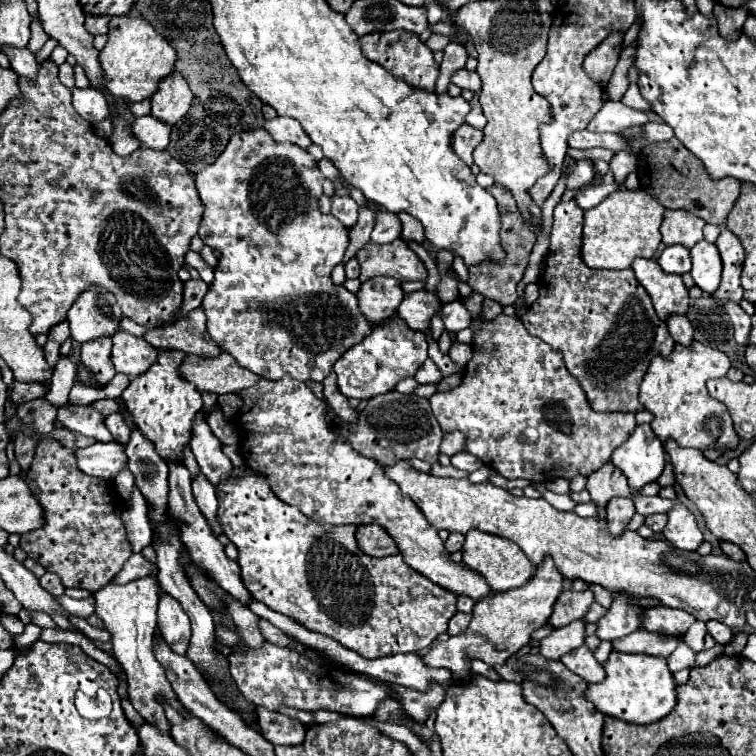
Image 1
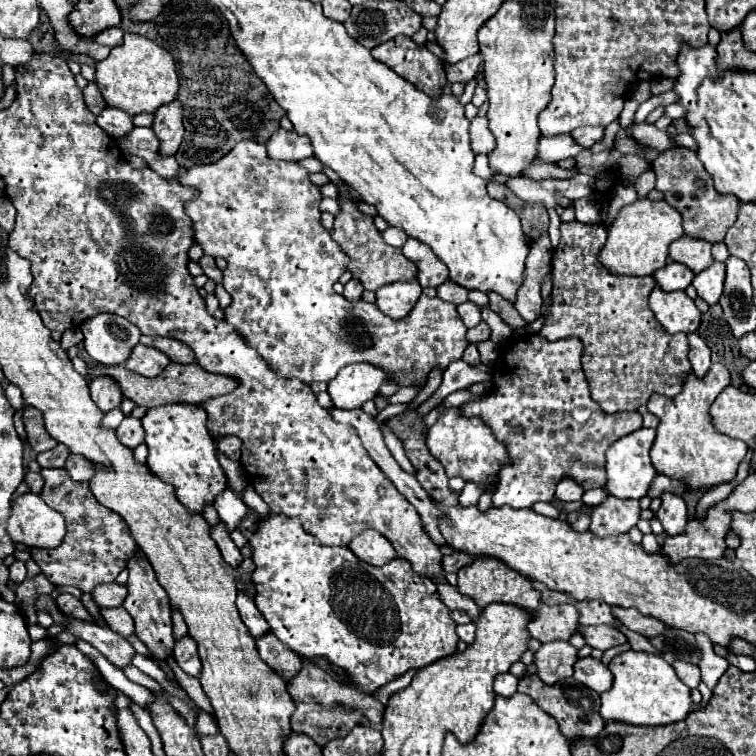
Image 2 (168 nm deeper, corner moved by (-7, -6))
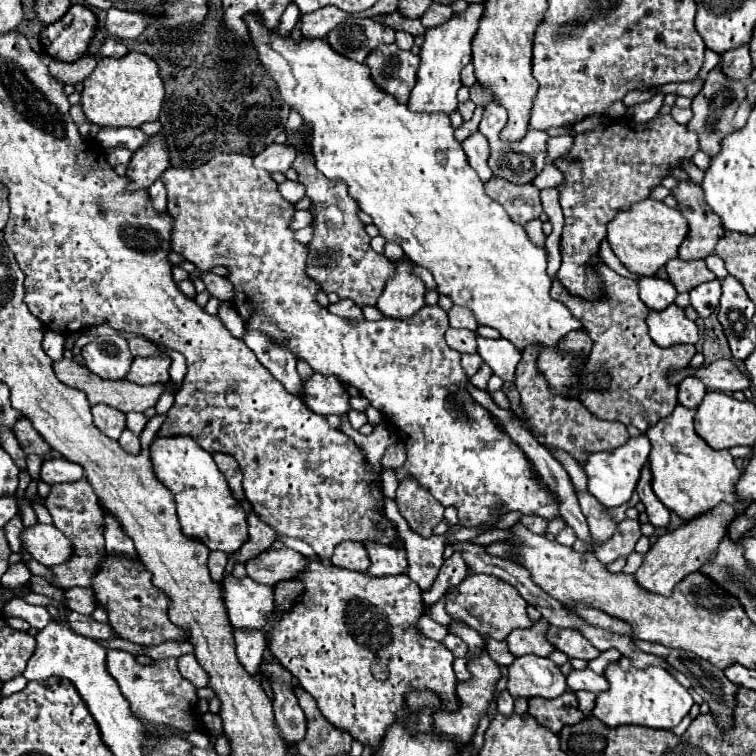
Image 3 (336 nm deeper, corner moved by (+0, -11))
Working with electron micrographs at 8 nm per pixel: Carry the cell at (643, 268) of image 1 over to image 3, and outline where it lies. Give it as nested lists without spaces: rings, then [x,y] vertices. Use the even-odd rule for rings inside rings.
[[[670,305],[662,311],[650,311],[646,317],[650,337],[660,347],[670,347],[676,343],[696,343],[698,341],[698,327],[690,321],[682,307]]]

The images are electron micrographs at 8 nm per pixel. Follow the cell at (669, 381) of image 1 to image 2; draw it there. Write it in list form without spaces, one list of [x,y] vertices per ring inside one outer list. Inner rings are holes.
[[[715,362],[711,364],[705,378],[689,376],[683,384],[683,392],[675,398],[653,394],[653,398],[647,402],[647,410],[659,418],[657,438],[651,448],[651,464],[657,474],[665,474],[683,482],[691,492],[733,482],[737,466],[747,454],[745,442],[717,434],[709,418],[709,406],[725,386],[729,386],[729,370],[723,364]]]

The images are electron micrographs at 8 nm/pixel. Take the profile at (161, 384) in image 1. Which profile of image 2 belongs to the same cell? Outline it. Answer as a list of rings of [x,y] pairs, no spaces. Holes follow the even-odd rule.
[[[159,406],[147,410],[141,418],[147,432],[145,442],[149,446],[147,466],[163,482],[177,486],[177,500],[193,514],[203,514],[203,508],[213,504],[215,498],[225,490],[225,472],[217,460],[217,448],[207,432],[207,414],[199,406]]]

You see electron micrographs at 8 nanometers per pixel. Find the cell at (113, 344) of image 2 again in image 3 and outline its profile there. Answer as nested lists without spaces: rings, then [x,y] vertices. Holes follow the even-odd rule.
[[[112,335],[112,341],[104,343],[104,341],[94,341],[82,347],[82,357],[86,361],[86,367],[100,375],[102,379],[124,379],[130,363],[132,363],[132,355],[130,349],[126,347],[126,337],[122,335]]]

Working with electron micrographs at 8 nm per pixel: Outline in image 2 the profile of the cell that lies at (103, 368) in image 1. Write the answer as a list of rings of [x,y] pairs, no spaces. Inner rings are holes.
[[[95,378],[89,386],[91,386],[93,402],[103,412],[111,412],[111,410],[119,408],[119,404],[123,402],[121,390],[117,390],[117,384],[113,380],[109,380],[109,378]]]

